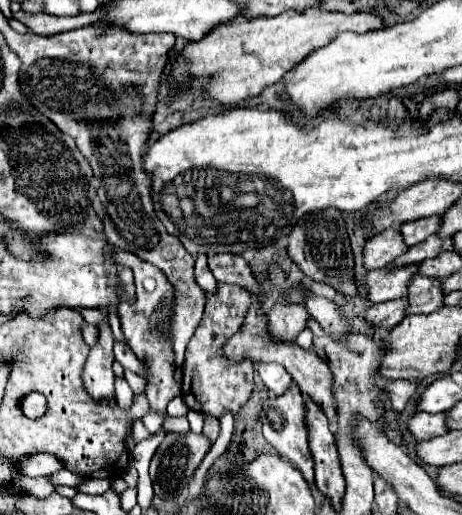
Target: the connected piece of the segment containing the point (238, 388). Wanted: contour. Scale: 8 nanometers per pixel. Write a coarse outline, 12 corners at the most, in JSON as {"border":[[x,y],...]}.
{"border":[[218,283],[188,343],[182,399],[220,417],[254,389],[250,361],[222,345],[240,329],[252,295]]}

